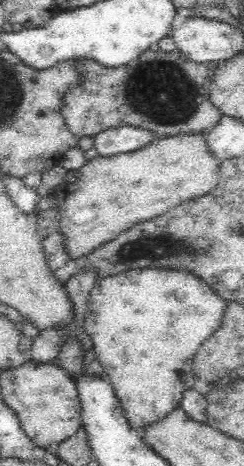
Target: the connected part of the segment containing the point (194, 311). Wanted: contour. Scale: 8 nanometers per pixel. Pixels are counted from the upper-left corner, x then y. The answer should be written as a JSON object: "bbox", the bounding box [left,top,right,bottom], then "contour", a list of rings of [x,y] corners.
{"bbox":[80,268,226,429],"contour":[[[134,268],[114,275],[102,274],[96,278],[95,285],[92,287],[88,297],[88,305],[80,331],[86,333],[92,339],[95,356],[100,361],[105,373],[109,375],[114,385],[116,397],[120,400],[120,404],[122,404],[126,414],[128,414],[133,427],[140,429],[144,423],[156,421],[156,418],[162,417],[165,413],[180,405],[184,390],[192,388],[196,379],[191,370],[194,355],[196,355],[205,339],[219,326],[226,302],[218,298],[216,293],[210,290],[197,276],[182,270],[176,271],[171,268]]]}

